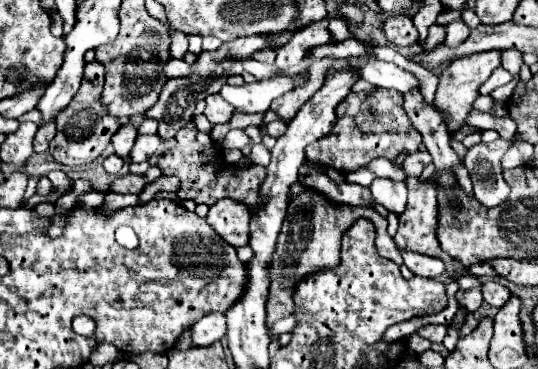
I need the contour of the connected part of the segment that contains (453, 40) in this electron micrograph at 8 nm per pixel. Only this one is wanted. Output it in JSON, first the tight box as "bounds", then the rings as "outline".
{"bounds":[444,20,470,48],"outline":[[[456,20],[456,22],[450,22],[448,26],[446,26],[446,40],[444,40],[444,44],[448,44],[450,48],[456,48],[456,46],[460,46],[466,38],[468,38],[468,34],[470,34],[470,30],[468,30],[468,26],[462,22],[462,20]]]}

